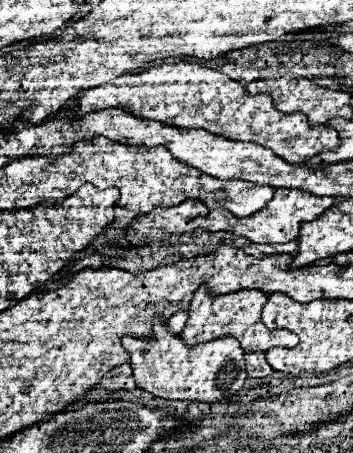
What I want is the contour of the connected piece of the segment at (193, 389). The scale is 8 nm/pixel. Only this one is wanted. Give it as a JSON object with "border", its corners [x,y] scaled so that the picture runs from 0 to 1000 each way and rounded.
{"border":[[[436,700],[431,753],[380,748],[363,740],[346,748],[346,766],[368,784],[385,854],[453,881],[618,890],[635,881],[657,881],[697,841],[691,775],[680,770],[680,757],[669,748],[629,744],[595,757],[533,766],[510,744],[476,731],[470,713],[459,713],[453,700]]]}

